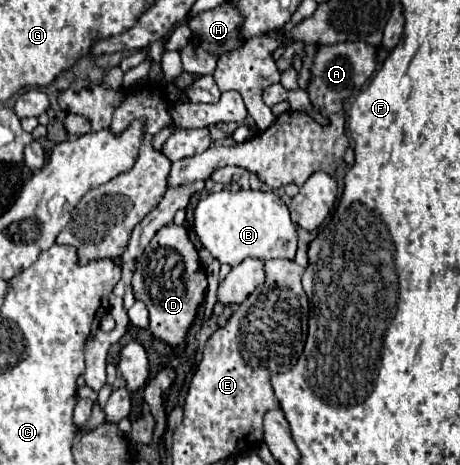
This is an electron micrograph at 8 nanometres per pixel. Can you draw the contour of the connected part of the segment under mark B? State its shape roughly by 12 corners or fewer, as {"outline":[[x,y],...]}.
{"outline":[[262,191],[200,199],[194,231],[214,259],[294,259],[286,203]]}

